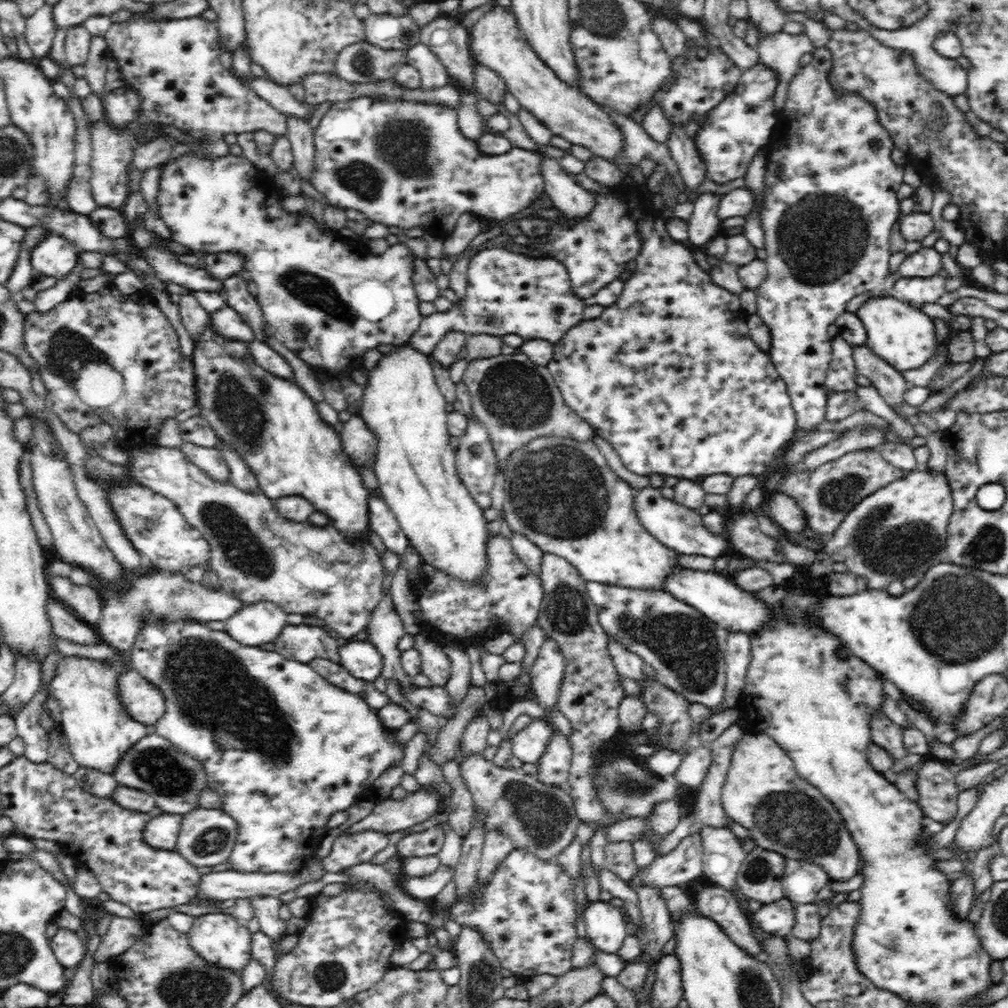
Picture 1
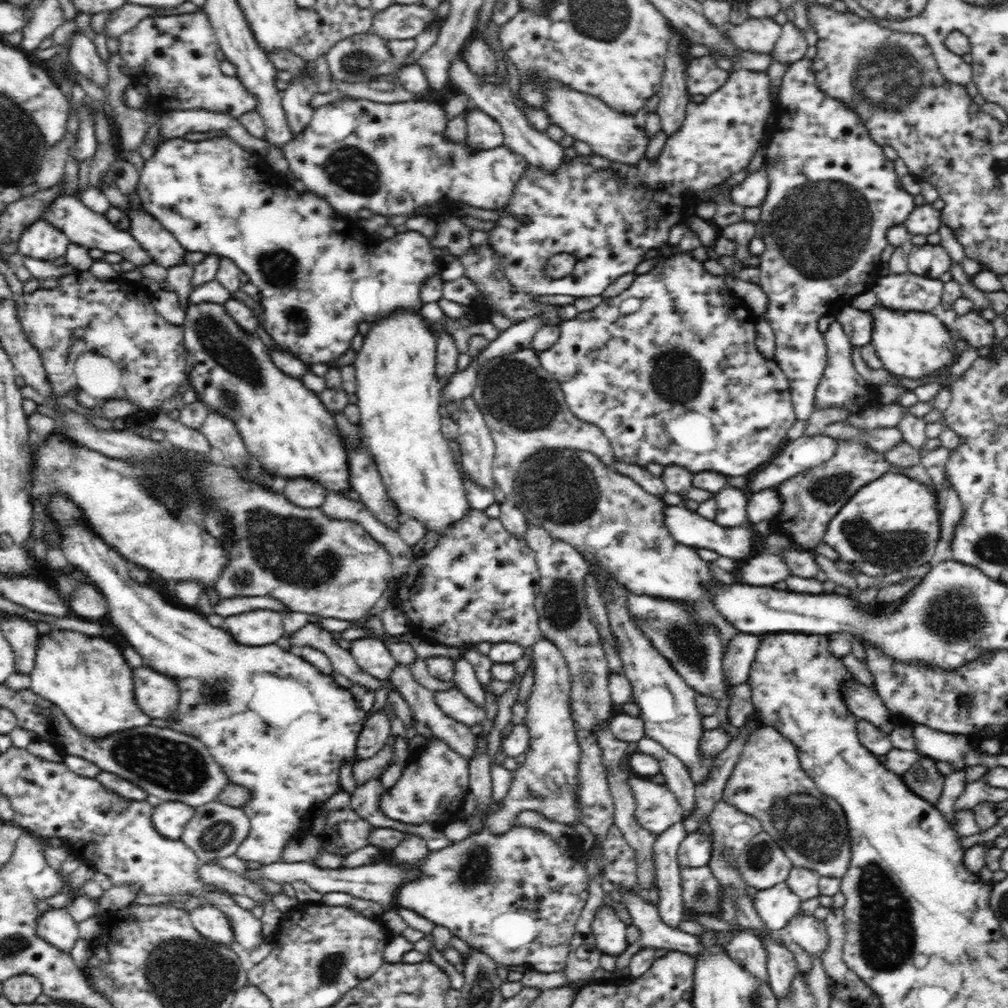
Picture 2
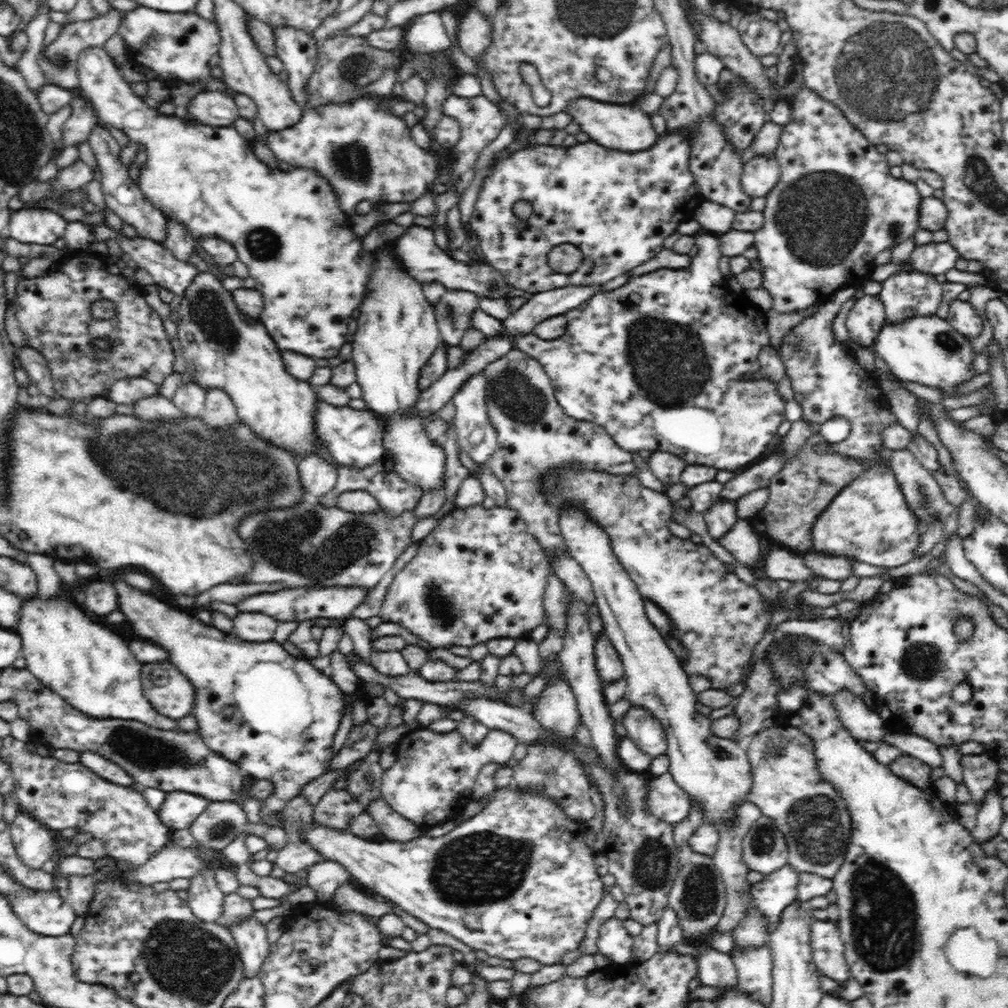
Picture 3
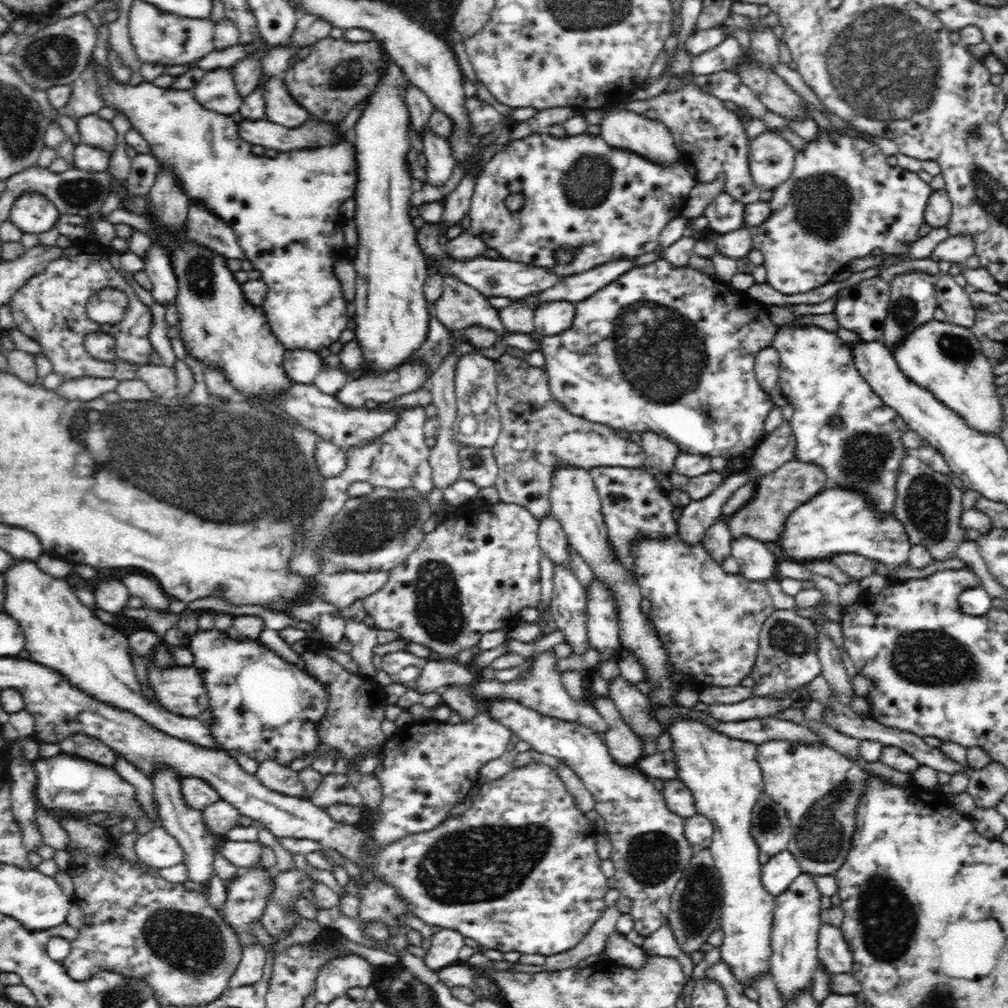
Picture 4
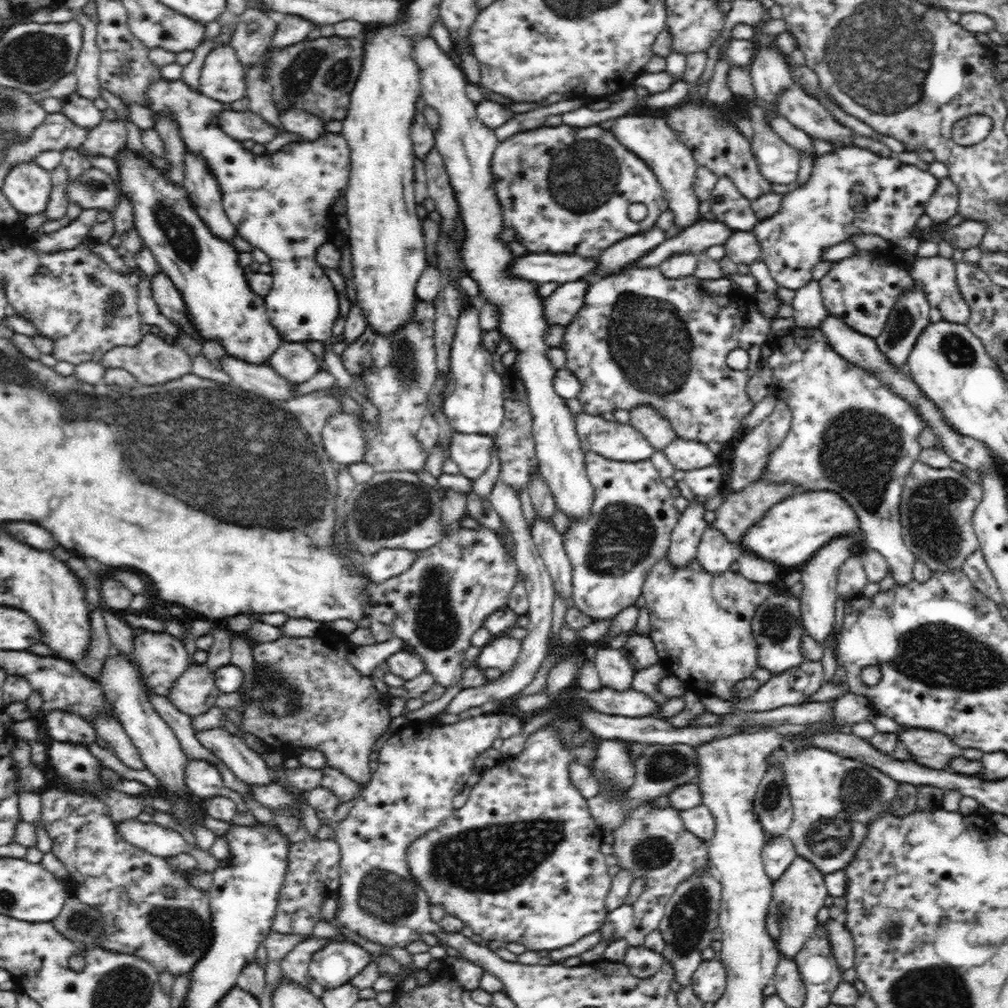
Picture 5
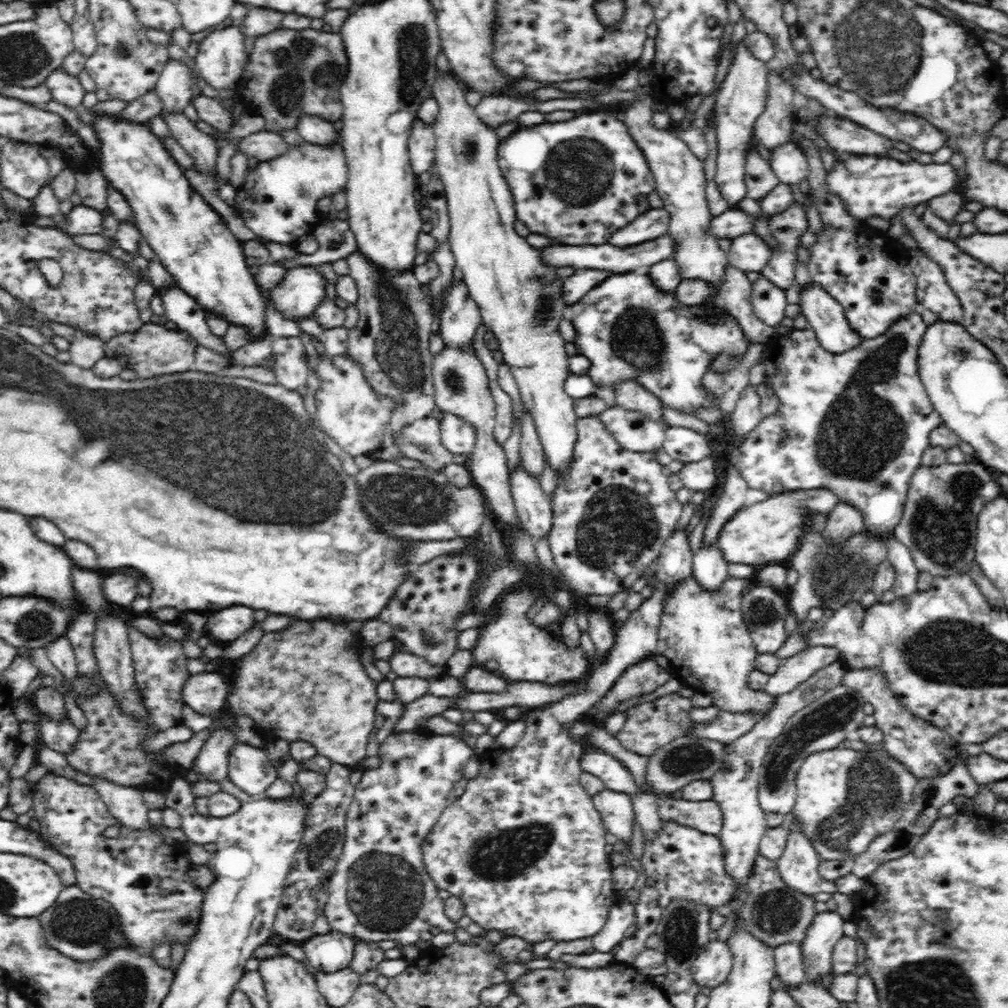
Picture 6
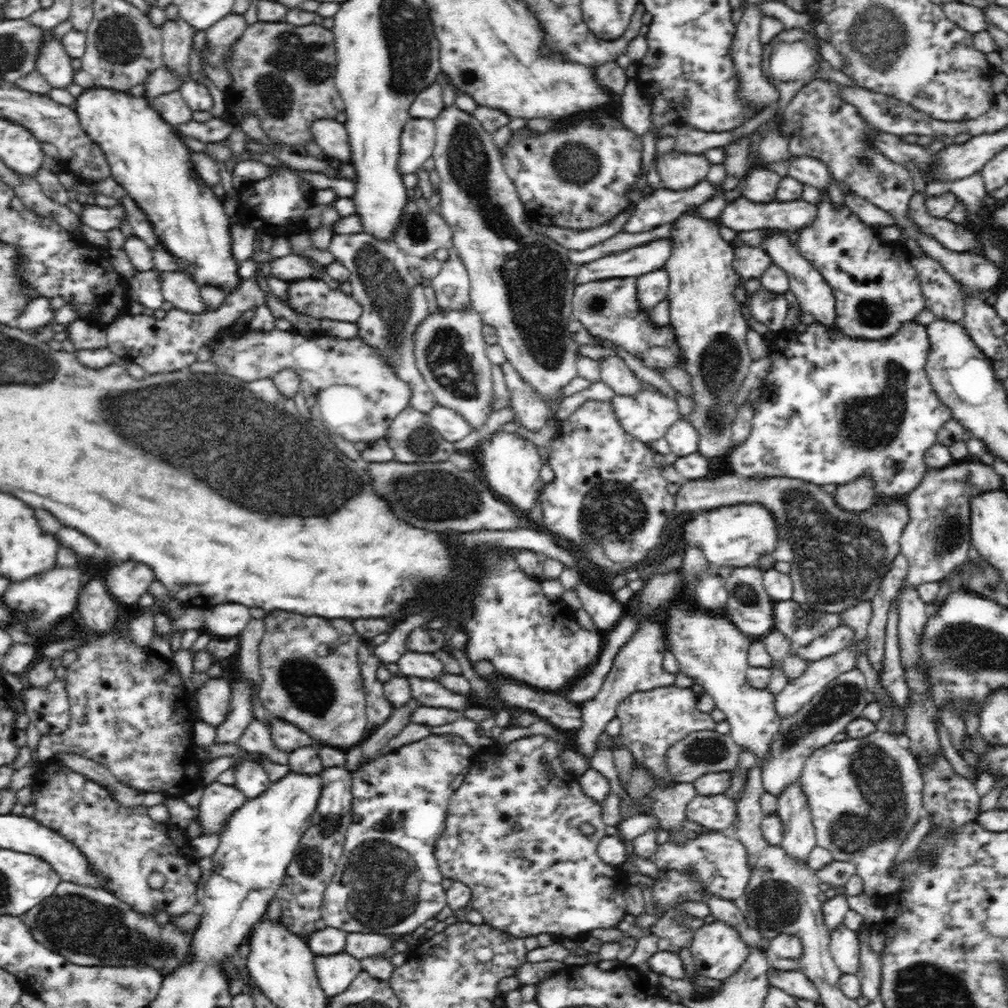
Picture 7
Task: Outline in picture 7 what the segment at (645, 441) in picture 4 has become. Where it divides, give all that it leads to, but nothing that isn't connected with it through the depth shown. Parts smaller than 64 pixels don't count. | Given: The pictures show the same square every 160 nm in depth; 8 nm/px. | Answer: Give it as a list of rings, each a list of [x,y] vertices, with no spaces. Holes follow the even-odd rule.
[[[616,355],[598,361],[600,363],[600,378],[608,384],[615,394],[635,393],[642,389],[642,381],[634,375],[626,363]]]

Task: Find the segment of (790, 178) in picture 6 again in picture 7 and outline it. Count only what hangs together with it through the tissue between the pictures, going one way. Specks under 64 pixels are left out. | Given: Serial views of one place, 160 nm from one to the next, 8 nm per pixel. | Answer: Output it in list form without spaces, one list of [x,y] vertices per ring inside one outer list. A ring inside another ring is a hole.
[[[788,156],[788,159],[787,176],[820,190],[828,187],[833,175],[827,164],[820,159],[811,156],[801,156],[800,158]]]

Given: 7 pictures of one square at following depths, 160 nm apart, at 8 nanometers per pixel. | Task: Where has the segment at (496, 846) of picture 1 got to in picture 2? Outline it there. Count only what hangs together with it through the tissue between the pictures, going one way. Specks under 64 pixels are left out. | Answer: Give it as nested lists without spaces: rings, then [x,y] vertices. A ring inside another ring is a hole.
[[[544,636],[529,649],[533,654],[534,684],[527,700],[528,715],[523,723],[528,725],[530,748],[525,752],[525,762],[513,772],[511,787],[507,795],[500,801],[502,803],[501,808],[486,819],[486,826],[496,836],[502,836],[502,834],[510,832],[512,826],[516,824],[516,816],[522,810],[535,810],[549,820],[567,825],[574,825],[579,822],[579,808],[577,808],[577,793],[575,790],[577,789],[577,772],[581,750],[577,743],[574,721],[572,721],[572,713],[570,712],[571,676],[567,662],[560,649]]]

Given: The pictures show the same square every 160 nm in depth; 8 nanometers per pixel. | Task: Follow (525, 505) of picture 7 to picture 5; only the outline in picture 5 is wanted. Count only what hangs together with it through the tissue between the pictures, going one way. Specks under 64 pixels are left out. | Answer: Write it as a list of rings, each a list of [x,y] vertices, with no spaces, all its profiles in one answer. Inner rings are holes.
[[[538,515],[530,530],[534,544],[538,547],[538,552],[542,555],[552,579],[555,594],[570,600],[572,569],[566,558],[566,551],[562,547],[560,533],[556,531],[552,522],[546,523]]]

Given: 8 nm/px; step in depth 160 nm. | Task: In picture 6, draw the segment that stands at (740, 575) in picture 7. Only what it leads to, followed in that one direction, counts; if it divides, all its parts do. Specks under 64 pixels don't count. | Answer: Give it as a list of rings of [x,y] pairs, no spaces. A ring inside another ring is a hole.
[[[753,580],[749,590],[742,594],[740,609],[742,609],[742,617],[744,617],[744,623],[748,627],[748,633],[752,637],[757,654],[766,654],[767,652],[775,655],[787,640],[784,629],[784,620],[790,610],[787,596],[777,593],[770,587],[761,586]]]

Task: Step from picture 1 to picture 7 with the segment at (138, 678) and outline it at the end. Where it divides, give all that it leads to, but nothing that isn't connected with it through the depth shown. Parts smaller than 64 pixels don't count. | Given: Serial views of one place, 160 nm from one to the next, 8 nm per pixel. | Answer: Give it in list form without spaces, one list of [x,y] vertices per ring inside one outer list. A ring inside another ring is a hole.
[[[210,677],[197,690],[196,706],[201,721],[214,727],[225,723],[226,716],[229,716],[231,694],[230,681],[223,677]]]

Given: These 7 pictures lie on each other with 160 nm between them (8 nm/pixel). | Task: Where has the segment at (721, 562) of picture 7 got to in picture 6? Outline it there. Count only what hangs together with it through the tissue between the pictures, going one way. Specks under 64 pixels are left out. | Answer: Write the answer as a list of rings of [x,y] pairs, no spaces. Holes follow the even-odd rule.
[[[826,488],[771,494],[764,502],[740,509],[726,522],[719,532],[720,548],[717,550],[728,563],[740,562],[752,567],[783,563],[795,549],[801,535],[801,526],[805,525],[806,519],[814,514],[828,516],[838,504],[838,496]]]

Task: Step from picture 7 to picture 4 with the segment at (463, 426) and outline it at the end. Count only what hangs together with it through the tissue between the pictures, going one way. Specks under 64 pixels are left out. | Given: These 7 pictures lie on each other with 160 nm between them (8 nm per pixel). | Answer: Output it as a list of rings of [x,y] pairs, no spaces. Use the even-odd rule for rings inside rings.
[[[461,446],[459,452],[461,465],[461,479],[472,482],[478,488],[494,487],[499,469],[494,459],[493,451],[490,448],[474,448],[470,446]]]

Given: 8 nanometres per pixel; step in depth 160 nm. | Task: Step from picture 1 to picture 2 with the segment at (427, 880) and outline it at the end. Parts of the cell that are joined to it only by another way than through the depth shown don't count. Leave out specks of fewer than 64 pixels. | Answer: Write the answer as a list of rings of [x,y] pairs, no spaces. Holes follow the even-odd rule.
[[[280,860],[258,869],[250,869],[243,877],[250,881],[254,881],[256,878],[266,878],[272,880],[272,882],[278,882],[278,884],[292,884],[294,880],[300,880],[300,882],[306,882],[312,890],[316,890],[320,894],[346,892],[346,894],[351,894],[356,898],[374,900],[382,906],[384,911],[388,911],[397,906],[394,896],[396,890],[400,886],[404,886],[406,882],[416,880],[418,871],[416,869],[406,869],[402,865],[386,865],[386,863],[372,863],[356,868],[327,869],[309,862],[284,862]]]

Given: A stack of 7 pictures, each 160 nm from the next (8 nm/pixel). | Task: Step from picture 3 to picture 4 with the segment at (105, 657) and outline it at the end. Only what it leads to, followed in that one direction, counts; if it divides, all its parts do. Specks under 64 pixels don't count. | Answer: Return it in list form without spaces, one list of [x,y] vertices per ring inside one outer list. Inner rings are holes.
[[[14,559],[2,572],[2,576],[3,610],[21,626],[30,660],[58,669],[74,685],[96,696],[98,700],[108,701],[131,712],[174,738],[199,747],[227,751],[200,720],[174,715],[163,706],[152,703],[142,693],[140,679],[130,657],[128,637],[108,626],[108,623],[100,622],[92,614],[92,609],[88,610],[80,602],[80,594],[76,596],[66,580],[54,580],[56,577],[50,576],[40,565],[36,566],[36,562],[19,559]]]

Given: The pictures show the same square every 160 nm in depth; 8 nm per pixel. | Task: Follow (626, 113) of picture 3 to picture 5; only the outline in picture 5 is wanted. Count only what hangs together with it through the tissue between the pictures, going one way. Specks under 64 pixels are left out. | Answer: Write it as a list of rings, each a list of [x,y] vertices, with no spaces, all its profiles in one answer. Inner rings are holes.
[[[651,115],[622,116],[622,118],[618,118],[614,122],[612,128],[614,128],[614,136],[618,136],[617,140],[621,141],[634,154],[637,154],[655,174],[659,186],[662,187],[663,198],[667,200],[668,208],[675,215],[675,226],[683,226],[685,228],[694,226],[698,222],[696,217],[700,202],[694,194],[694,181],[696,180],[698,164],[692,149],[678,140],[677,134],[662,117],[653,117]]]

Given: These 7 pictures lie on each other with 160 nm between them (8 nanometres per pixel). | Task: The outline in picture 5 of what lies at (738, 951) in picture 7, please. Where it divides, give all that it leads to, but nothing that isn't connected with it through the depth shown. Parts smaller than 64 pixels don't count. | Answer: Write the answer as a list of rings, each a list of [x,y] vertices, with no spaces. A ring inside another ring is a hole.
[[[718,958],[703,961],[693,972],[692,991],[702,1003],[714,1004],[723,996],[726,986],[726,971]]]

